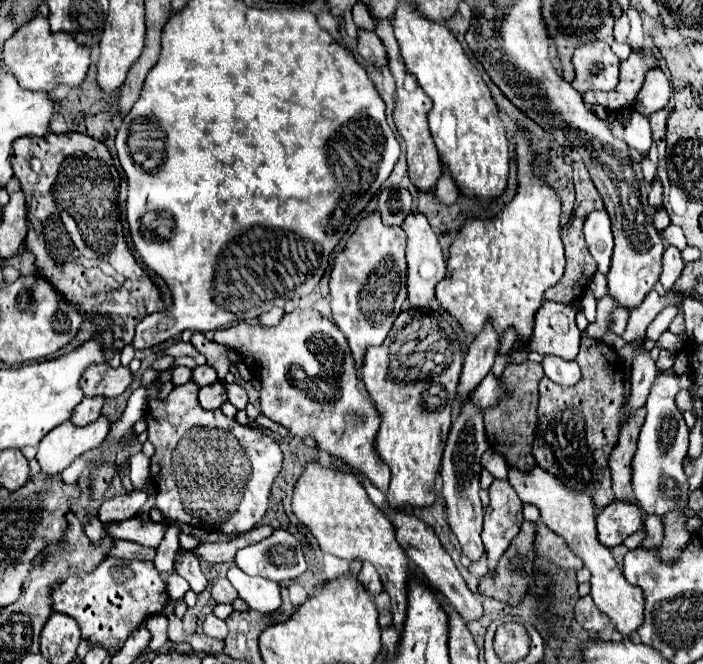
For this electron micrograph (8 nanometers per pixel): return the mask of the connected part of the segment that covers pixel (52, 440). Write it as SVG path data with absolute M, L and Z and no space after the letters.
M100 416L96 422L86 424L82 428L76 428L74 424L66 422L54 428L48 436L42 438L42 444L38 446L36 460L40 462L42 472L46 474L58 474L66 466L70 466L80 454L98 448L108 434L110 420L108 416Z

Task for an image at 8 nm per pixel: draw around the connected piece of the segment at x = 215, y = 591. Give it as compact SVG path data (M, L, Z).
M216 578L216 580L210 584L210 592L212 592L212 598L214 598L216 602L232 604L232 602L238 598L238 592L232 588L232 584L230 584L226 578Z

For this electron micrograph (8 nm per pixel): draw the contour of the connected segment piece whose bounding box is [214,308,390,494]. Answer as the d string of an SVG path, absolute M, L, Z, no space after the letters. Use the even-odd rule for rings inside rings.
M294 310L290 314L284 314L280 324L276 326L262 326L262 324L248 324L248 322L236 322L226 328L220 328L214 332L214 340L220 344L226 344L232 348L240 360L252 370L252 376L260 382L260 412L268 416L270 420L284 426L290 436L306 438L312 436L322 452L328 452L334 458L340 458L350 468L360 472L366 480L370 480L374 486L386 494L388 482L390 482L390 468L378 460L378 452L374 452L374 440L380 428L380 412L366 392L362 380L358 378L358 368L354 364L354 356L350 352L350 346L340 332L340 328L324 318L316 310Z

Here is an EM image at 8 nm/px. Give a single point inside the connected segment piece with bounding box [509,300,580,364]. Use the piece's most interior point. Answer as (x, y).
(555, 332)

